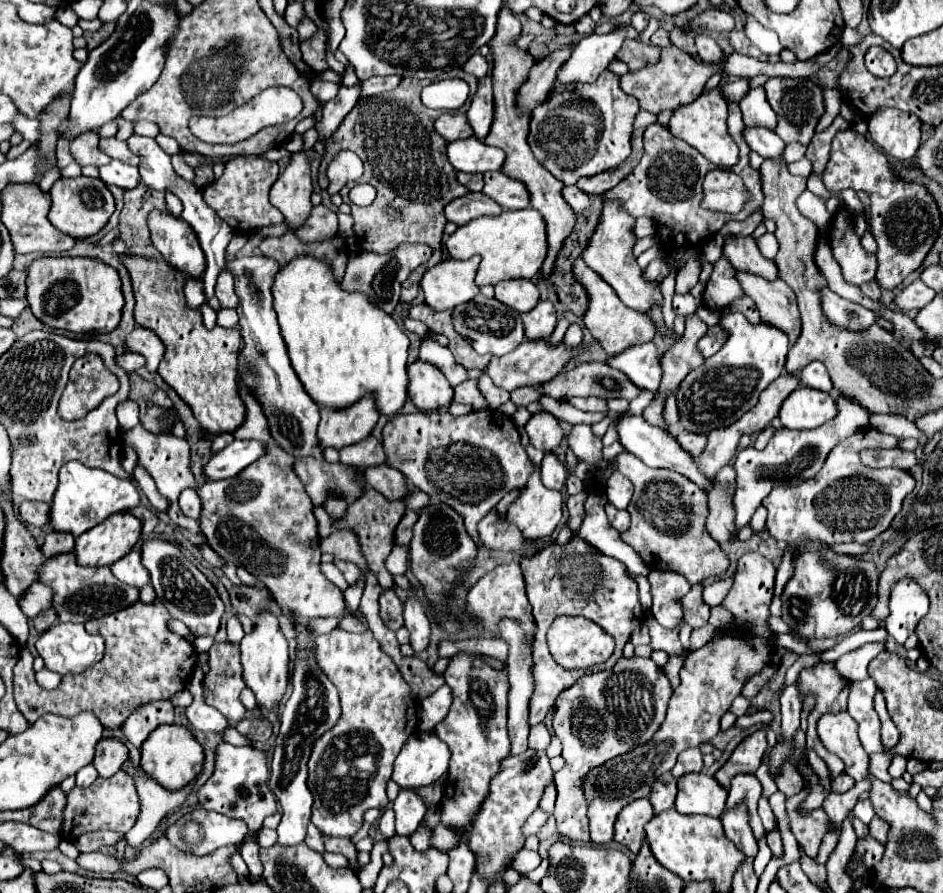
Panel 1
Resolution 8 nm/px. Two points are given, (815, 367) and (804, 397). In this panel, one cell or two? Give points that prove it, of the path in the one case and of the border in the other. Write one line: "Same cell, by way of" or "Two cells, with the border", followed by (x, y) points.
Two cells, with the border (802, 386), (807, 386), (808, 388), (815, 388), (816, 390), (821, 390), (822, 392), (829, 392), (831, 394), (834, 394)

